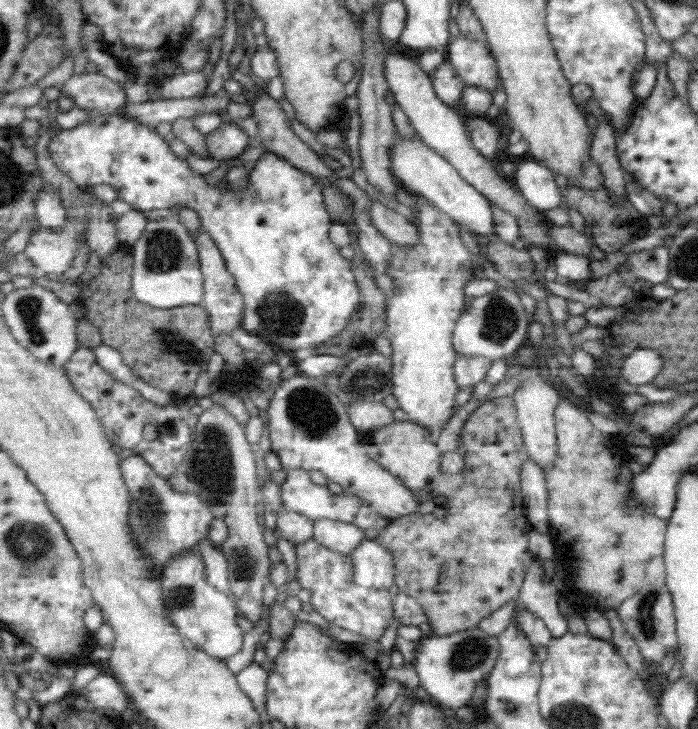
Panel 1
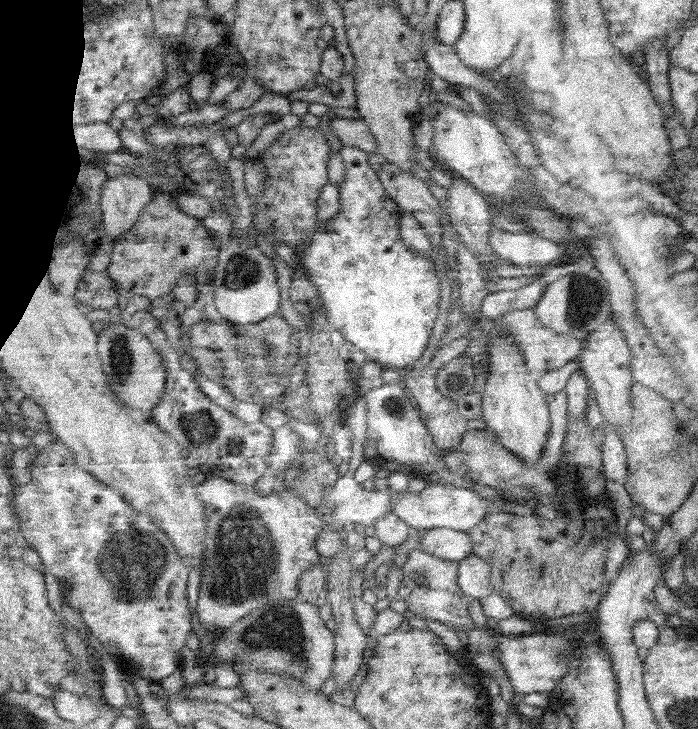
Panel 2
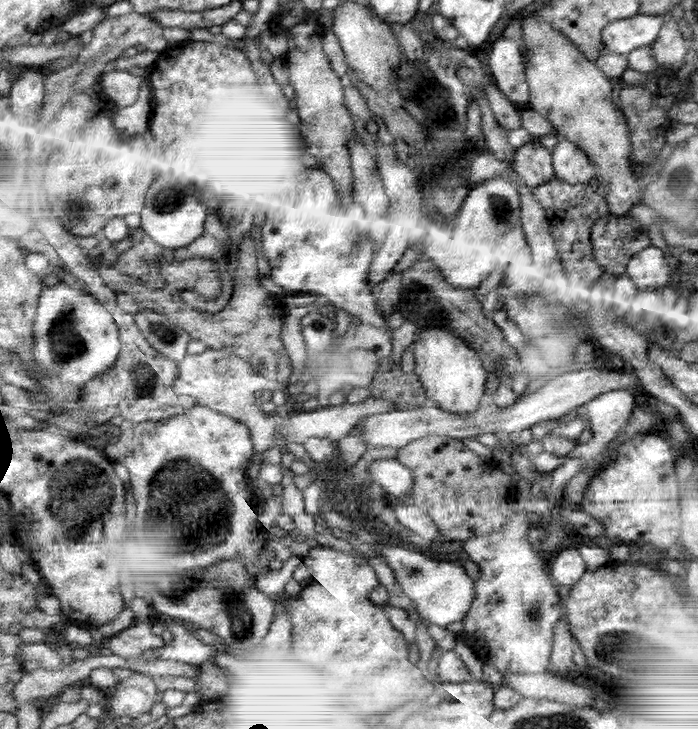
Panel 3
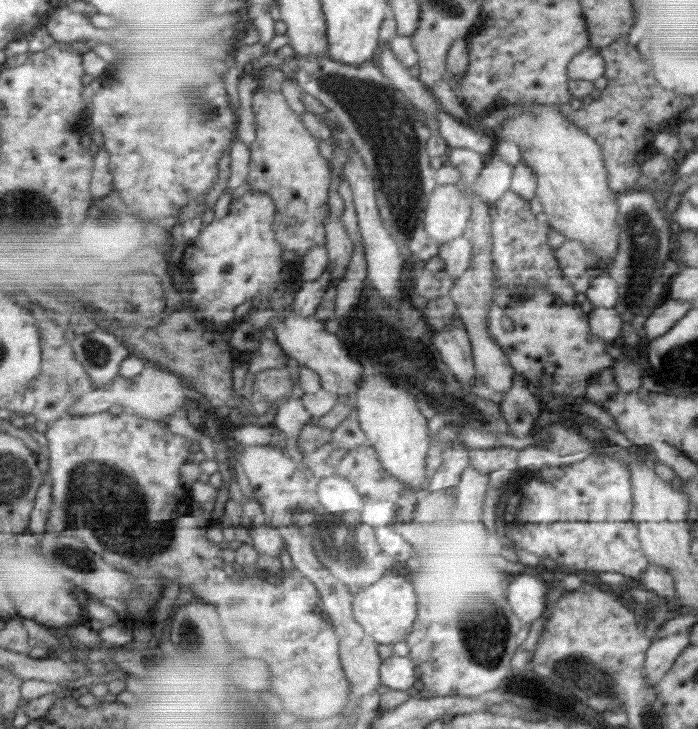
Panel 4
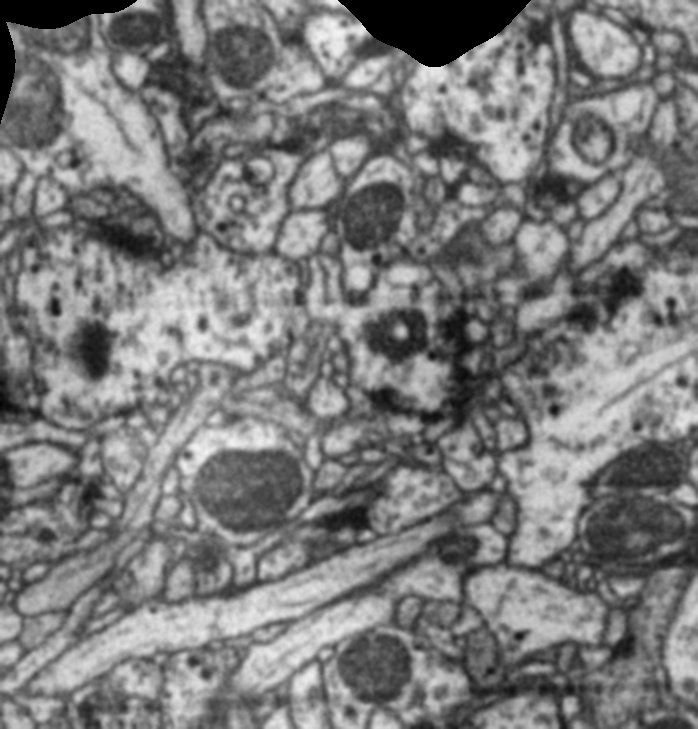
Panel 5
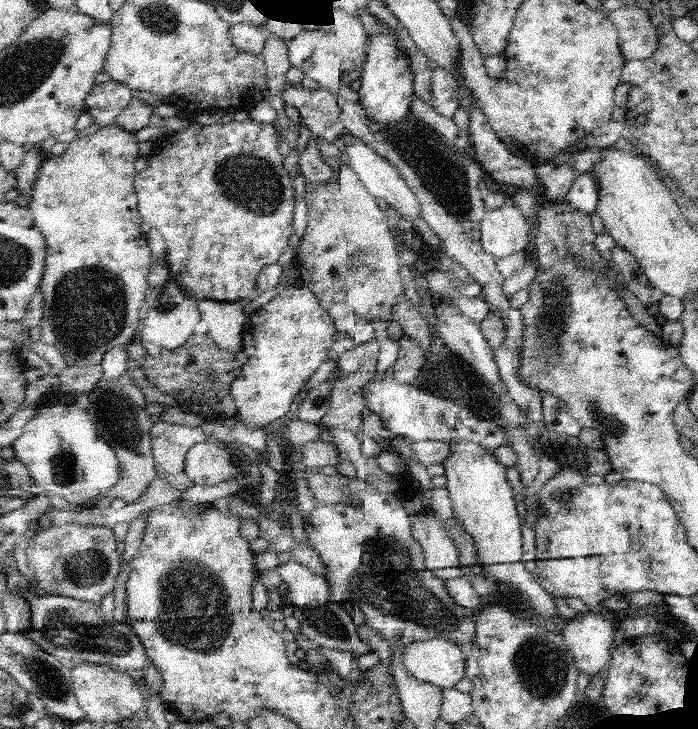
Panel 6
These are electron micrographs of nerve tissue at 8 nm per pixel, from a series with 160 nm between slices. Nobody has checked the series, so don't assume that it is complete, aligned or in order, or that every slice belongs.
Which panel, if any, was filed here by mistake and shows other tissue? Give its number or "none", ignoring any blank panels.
5

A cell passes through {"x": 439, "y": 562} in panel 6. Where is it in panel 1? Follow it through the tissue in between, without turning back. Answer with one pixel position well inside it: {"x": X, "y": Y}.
{"x": 345, "y": 538}

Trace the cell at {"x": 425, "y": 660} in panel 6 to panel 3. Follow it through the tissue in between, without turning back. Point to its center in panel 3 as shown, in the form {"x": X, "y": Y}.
{"x": 443, "y": 594}

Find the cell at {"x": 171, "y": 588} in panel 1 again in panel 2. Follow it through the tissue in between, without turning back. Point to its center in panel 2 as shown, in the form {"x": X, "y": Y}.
{"x": 291, "y": 639}

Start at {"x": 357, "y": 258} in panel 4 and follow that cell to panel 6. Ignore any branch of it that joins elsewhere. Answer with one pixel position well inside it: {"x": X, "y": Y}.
{"x": 412, "y": 359}

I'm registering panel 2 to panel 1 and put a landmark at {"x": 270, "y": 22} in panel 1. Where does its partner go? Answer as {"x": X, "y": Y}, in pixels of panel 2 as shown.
{"x": 333, "y": 30}

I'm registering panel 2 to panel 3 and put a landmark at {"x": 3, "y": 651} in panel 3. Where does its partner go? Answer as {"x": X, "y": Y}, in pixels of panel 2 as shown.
{"x": 63, "y": 712}

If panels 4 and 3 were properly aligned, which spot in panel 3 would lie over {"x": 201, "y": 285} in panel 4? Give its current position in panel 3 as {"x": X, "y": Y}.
{"x": 265, "y": 272}

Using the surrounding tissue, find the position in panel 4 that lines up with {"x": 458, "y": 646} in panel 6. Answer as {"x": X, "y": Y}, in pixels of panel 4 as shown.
{"x": 398, "y": 606}

